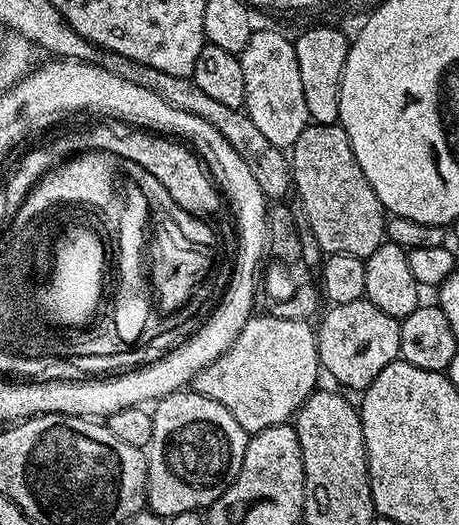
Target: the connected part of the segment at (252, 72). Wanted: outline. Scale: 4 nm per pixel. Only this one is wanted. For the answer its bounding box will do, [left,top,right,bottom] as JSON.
[239,28,311,147]

